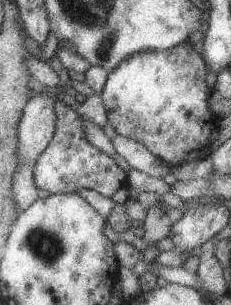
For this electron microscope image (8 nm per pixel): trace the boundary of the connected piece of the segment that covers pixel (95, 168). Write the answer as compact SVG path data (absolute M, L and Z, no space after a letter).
M61 100L54 103L54 135L48 145L36 157L32 169L32 181L38 189L50 194L78 193L80 189L92 189L104 197L111 197L117 189L127 185L128 176L114 160L100 149L92 147L84 135L82 117Z

